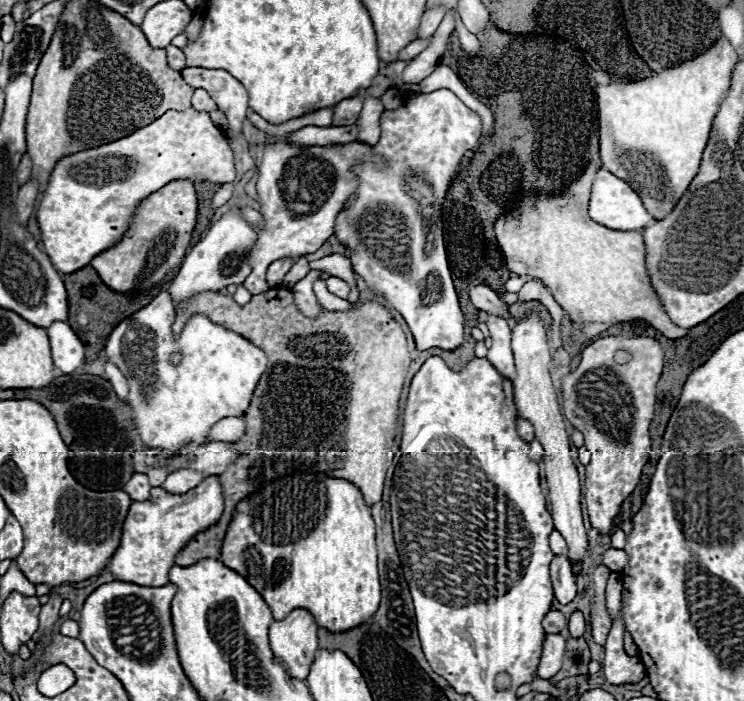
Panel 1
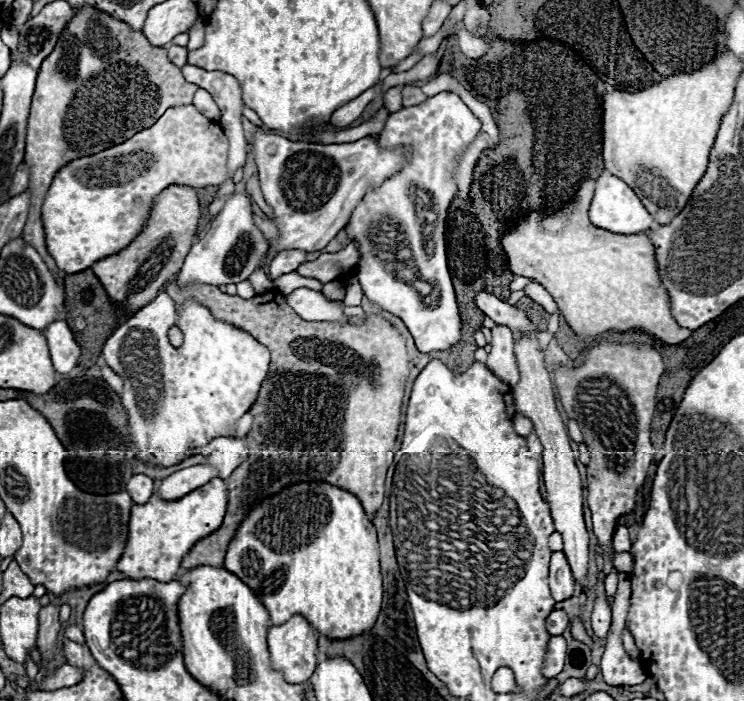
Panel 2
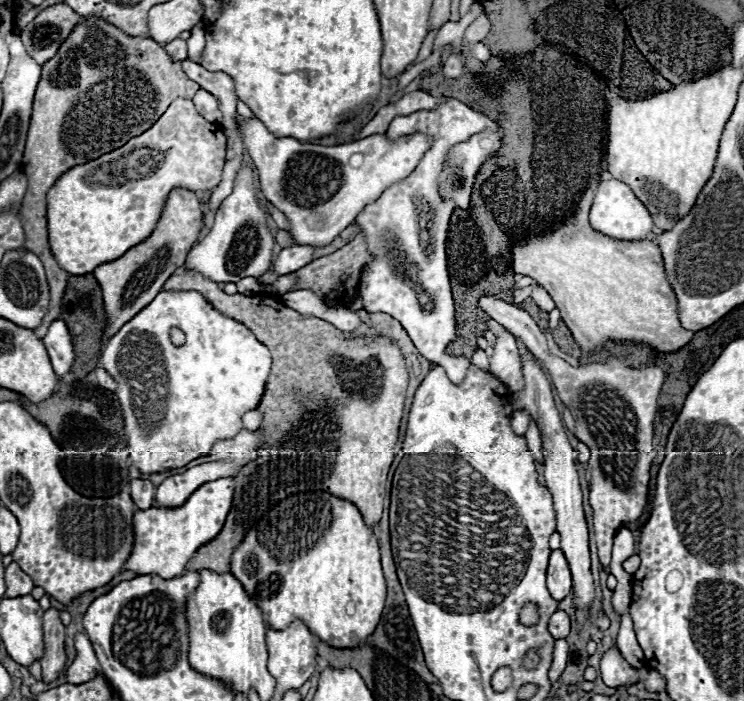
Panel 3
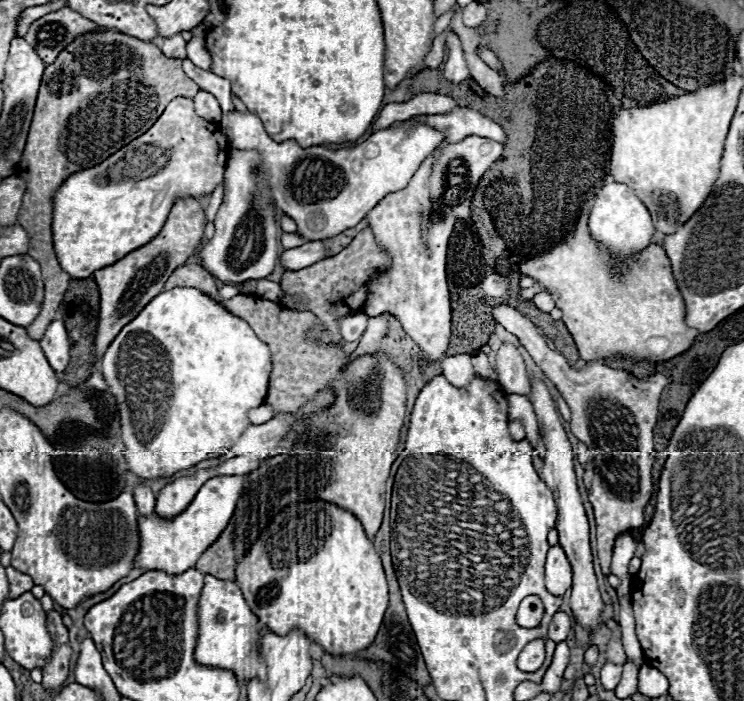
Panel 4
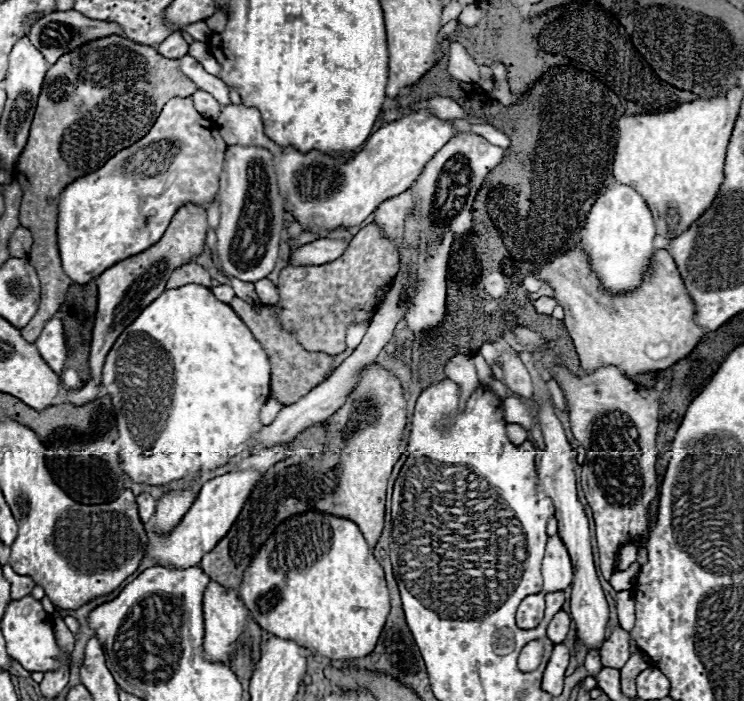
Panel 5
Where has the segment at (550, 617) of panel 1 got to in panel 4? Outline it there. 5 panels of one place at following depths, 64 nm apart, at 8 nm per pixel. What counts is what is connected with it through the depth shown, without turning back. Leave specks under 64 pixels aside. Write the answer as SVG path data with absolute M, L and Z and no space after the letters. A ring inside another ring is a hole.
M556 612L556 614L552 616L548 636L550 636L554 642L562 642L562 640L566 640L566 636L568 636L570 628L572 628L570 616L568 616L568 614L564 614L564 612Z

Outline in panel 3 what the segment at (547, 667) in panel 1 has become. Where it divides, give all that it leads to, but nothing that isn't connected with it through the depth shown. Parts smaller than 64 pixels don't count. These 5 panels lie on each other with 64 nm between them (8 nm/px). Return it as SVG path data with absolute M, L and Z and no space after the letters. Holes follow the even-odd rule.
M564 638L554 640L554 654L552 654L552 666L548 670L548 678L550 682L556 682L560 678L560 674L564 672L568 662L568 644Z

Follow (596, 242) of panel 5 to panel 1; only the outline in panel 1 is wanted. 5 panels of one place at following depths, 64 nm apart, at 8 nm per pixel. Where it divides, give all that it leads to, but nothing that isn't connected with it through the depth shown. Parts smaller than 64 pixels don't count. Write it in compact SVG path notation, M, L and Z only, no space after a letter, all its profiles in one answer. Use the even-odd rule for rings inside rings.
M604 168L594 176L588 212L594 222L612 230L642 230L654 220L640 196L624 180Z

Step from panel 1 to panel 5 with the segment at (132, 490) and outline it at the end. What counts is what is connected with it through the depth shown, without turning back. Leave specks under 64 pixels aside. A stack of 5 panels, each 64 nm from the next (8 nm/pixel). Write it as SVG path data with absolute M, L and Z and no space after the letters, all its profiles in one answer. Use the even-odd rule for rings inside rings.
M142 492L140 496L136 496L136 502L138 502L138 512L140 512L142 522L148 522L156 510L156 500L150 494Z

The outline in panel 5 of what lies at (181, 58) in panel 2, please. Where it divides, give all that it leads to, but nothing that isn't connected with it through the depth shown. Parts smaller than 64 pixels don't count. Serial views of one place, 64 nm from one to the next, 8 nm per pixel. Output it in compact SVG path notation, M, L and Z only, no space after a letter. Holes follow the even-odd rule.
M174 32L164 42L160 42L156 50L166 58L182 58L188 54L188 42L182 38L180 32Z

